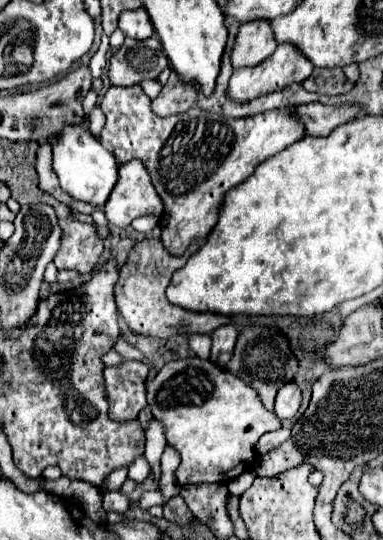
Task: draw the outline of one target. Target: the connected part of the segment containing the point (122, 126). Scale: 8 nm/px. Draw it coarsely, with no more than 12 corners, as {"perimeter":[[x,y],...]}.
{"perimeter":[[109,88],[99,140],[141,160],[163,200],[161,244],[183,256],[223,196],[301,140],[295,108],[159,118]]}

